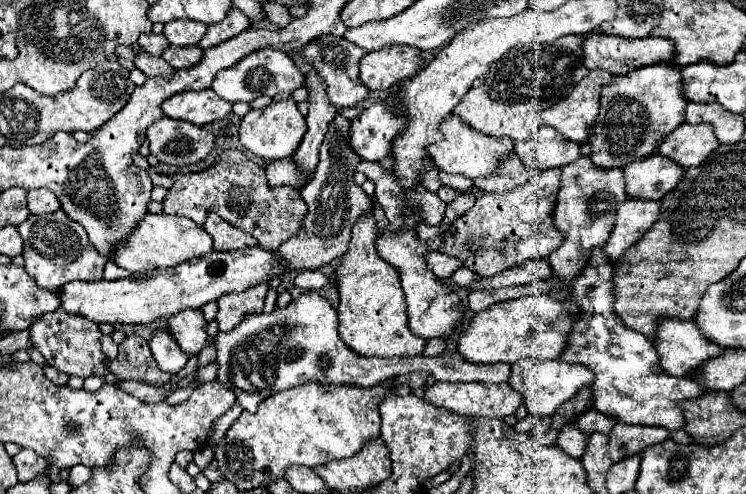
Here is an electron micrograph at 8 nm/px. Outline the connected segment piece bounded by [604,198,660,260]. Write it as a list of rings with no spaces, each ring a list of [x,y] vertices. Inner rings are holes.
[[[626,198],[616,212],[614,228],[604,246],[606,256],[616,260],[620,254],[624,254],[624,250],[634,246],[658,220],[658,214],[660,214],[658,200]]]

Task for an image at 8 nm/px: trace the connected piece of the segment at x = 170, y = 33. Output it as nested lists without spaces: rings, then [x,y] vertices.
[[[172,20],[164,24],[164,36],[172,46],[192,46],[202,40],[206,24],[194,20]]]

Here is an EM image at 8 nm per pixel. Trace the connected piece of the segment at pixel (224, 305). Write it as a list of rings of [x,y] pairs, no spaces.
[[[268,282],[264,286],[252,286],[252,290],[244,290],[244,294],[226,294],[218,300],[218,330],[230,332],[240,320],[248,314],[260,314],[264,308],[264,298],[268,292]]]

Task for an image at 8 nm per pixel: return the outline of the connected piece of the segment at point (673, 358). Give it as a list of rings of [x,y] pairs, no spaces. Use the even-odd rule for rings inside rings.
[[[664,318],[664,320],[660,320],[654,346],[660,352],[660,366],[664,368],[664,372],[668,372],[672,376],[678,376],[678,378],[692,376],[696,370],[700,370],[704,366],[704,362],[708,362],[710,358],[716,358],[716,356],[726,352],[718,344],[704,338],[704,332],[696,326],[696,322],[680,320],[680,318]]]

